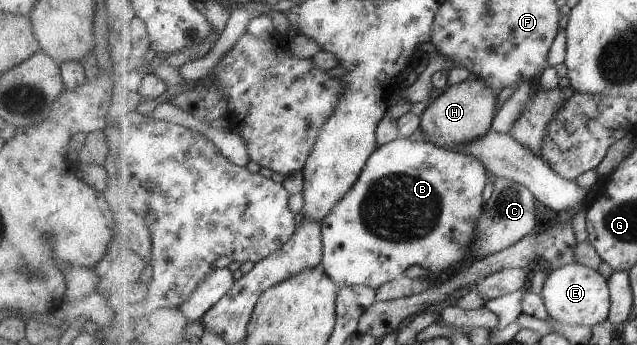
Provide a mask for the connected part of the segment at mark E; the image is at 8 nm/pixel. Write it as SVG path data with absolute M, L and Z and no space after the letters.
M567 263L548 274L541 296L552 318L571 325L595 326L610 318L612 297L608 279L598 269L582 263Z

